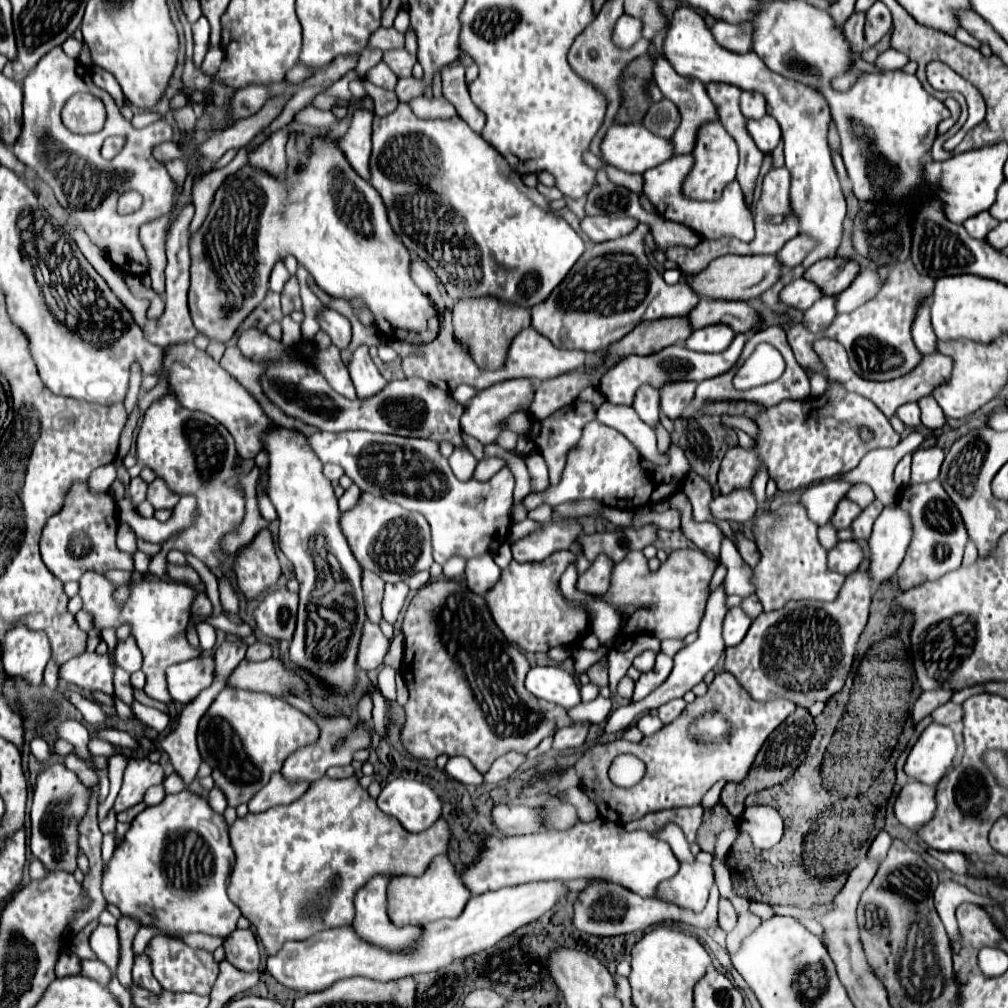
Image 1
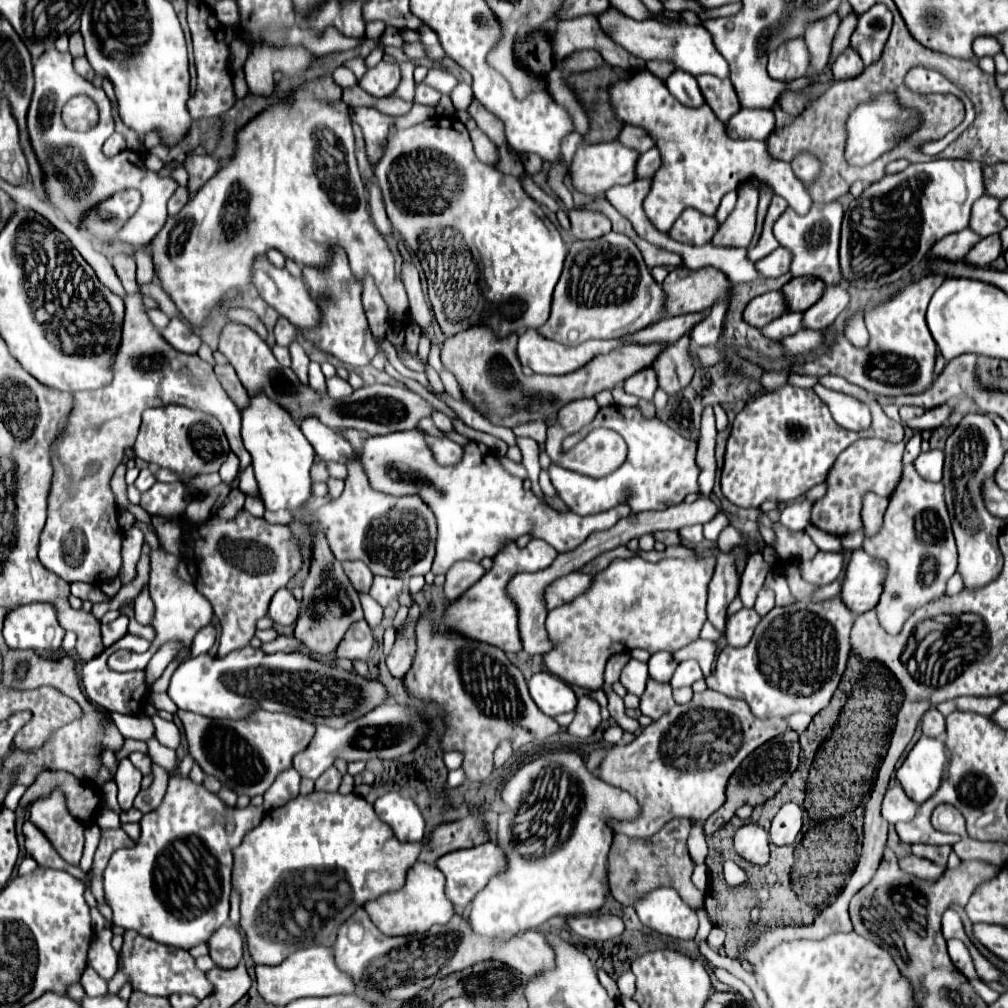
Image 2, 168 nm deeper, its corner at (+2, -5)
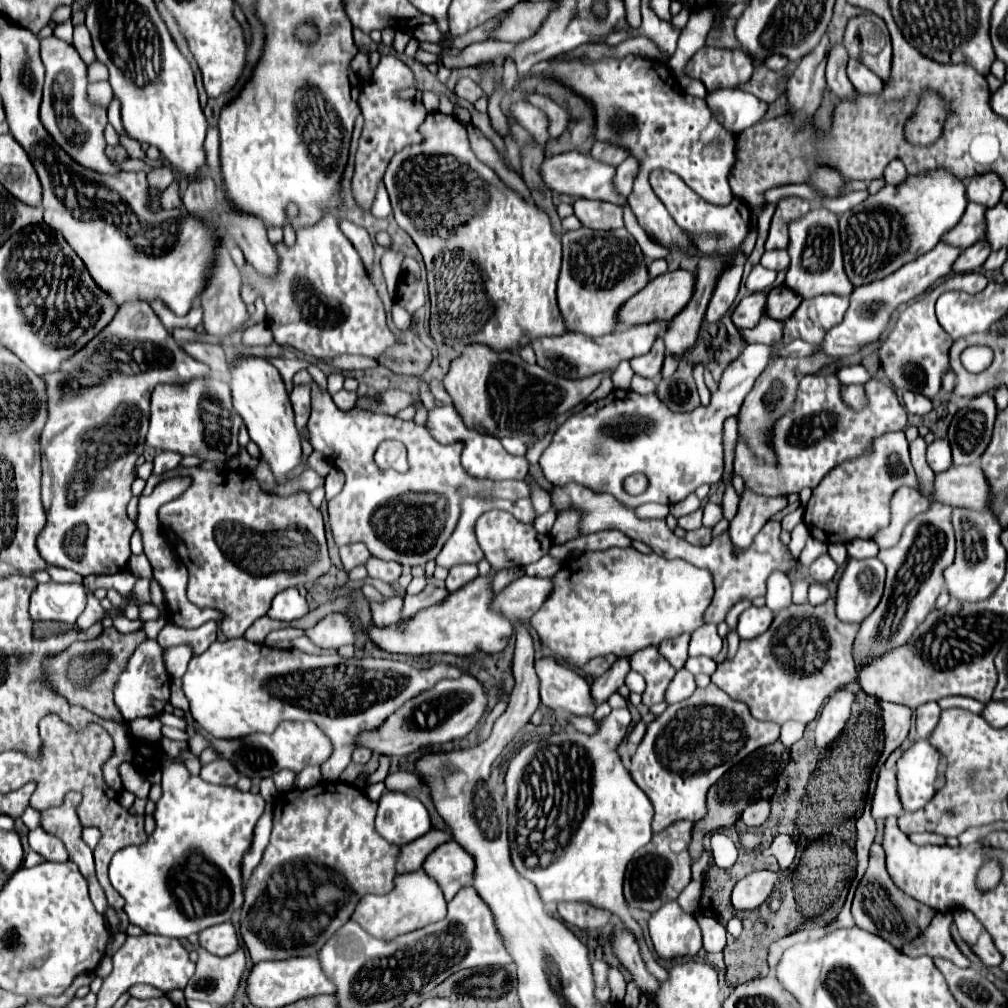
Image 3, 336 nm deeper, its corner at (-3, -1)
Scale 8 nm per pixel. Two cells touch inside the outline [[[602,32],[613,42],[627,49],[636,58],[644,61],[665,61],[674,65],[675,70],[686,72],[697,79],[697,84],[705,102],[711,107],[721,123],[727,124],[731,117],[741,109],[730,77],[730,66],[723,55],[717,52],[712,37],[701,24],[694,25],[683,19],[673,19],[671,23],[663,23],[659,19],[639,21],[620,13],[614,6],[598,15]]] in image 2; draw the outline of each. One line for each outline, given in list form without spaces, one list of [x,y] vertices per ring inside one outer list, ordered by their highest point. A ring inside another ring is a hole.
[[[614,6],[598,15],[602,32],[613,42],[627,49],[636,58],[644,61],[665,61],[674,65],[675,70],[698,76],[715,76],[720,80],[728,80],[730,66],[723,55],[717,52],[712,37],[701,24],[694,25],[683,19],[673,19],[671,23],[663,23],[659,19],[639,21],[620,13]]]
[[[698,76],[697,84],[705,102],[711,107],[721,123],[727,124],[741,109],[731,80],[720,80],[715,76]]]

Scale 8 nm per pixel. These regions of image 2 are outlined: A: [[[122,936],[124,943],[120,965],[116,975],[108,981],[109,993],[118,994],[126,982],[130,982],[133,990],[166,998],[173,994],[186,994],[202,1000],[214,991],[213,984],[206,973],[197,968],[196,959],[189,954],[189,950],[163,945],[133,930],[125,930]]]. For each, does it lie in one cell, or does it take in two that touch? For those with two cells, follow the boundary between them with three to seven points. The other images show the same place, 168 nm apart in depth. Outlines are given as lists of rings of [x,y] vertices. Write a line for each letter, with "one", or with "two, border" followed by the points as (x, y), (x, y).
A: one

